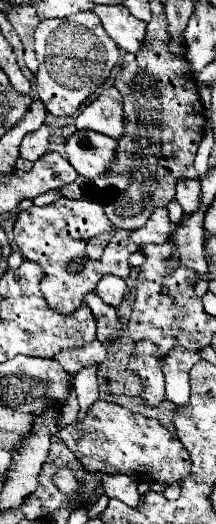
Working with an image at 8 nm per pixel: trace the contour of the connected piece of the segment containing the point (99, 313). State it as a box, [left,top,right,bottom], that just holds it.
[84,292,120,344]

